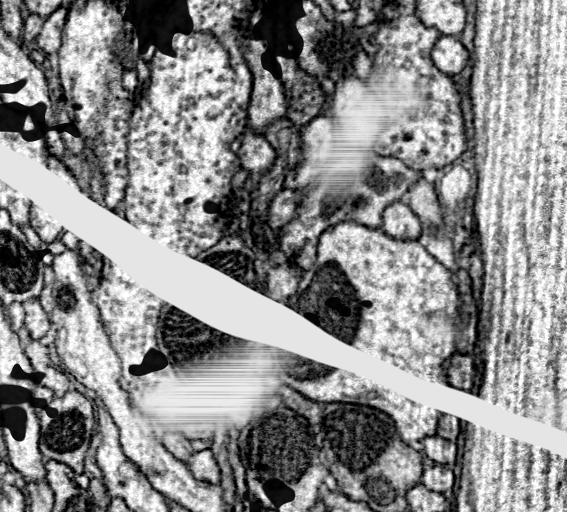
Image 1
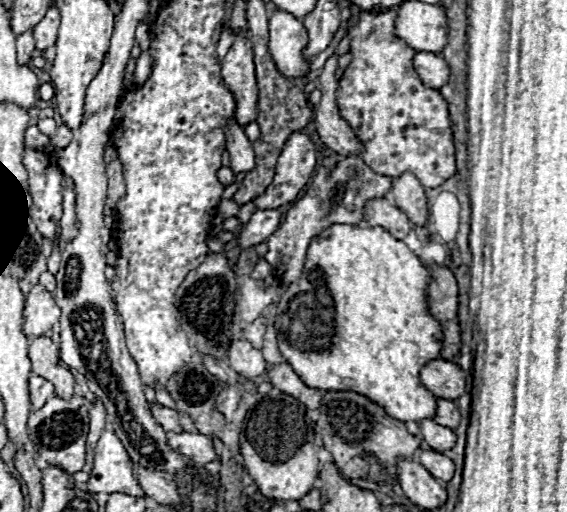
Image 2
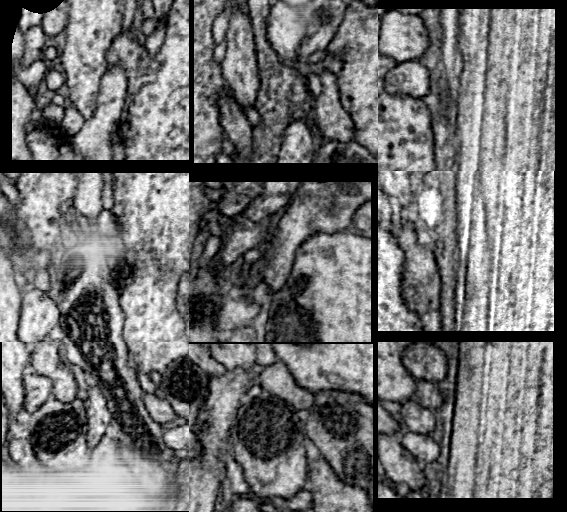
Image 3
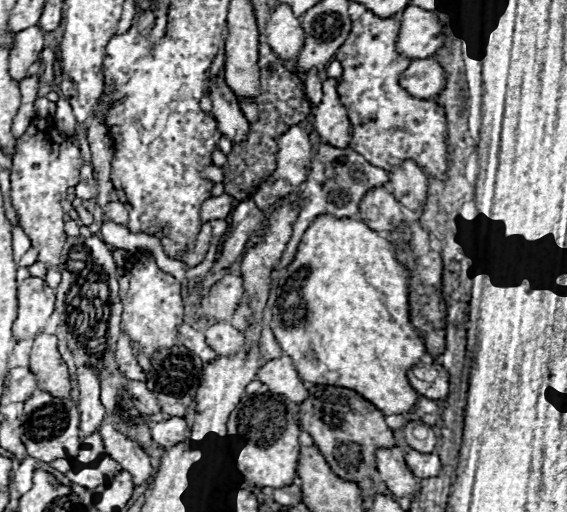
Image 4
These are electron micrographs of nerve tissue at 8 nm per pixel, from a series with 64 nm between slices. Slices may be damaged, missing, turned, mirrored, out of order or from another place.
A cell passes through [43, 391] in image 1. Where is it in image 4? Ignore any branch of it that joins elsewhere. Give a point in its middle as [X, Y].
[22, 382]

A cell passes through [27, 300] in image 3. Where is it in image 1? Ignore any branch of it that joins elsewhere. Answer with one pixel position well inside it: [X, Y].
[38, 322]

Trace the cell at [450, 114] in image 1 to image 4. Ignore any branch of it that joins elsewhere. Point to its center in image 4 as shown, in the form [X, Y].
[390, 126]

